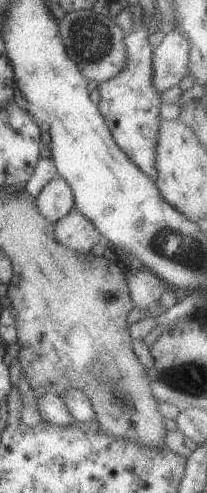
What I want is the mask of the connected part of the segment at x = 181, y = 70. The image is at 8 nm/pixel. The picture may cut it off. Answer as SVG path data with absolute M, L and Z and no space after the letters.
M175 30L164 34L152 53L153 87L161 93L174 85L189 71L188 39Z

